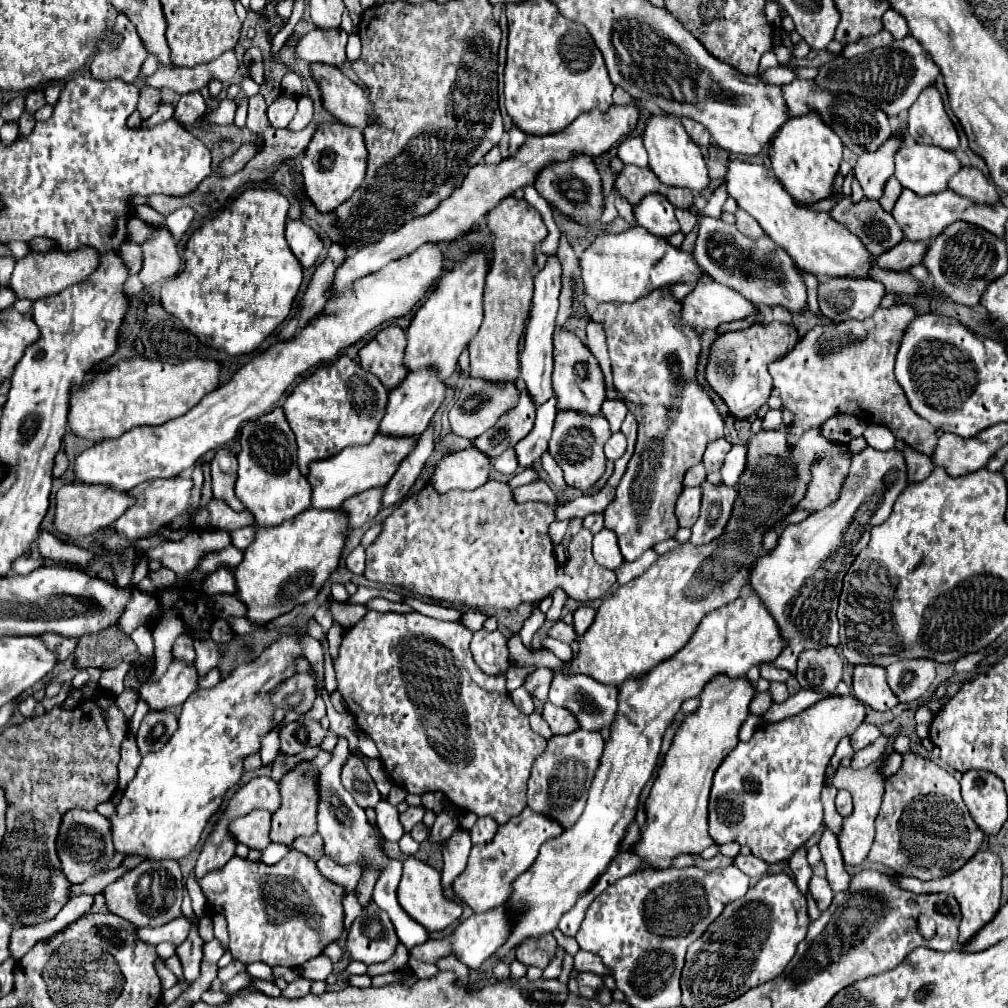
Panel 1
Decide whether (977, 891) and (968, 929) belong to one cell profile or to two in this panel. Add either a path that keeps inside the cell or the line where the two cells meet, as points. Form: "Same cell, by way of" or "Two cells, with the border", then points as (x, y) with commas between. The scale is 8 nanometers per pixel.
Same cell, by way of (974, 909)

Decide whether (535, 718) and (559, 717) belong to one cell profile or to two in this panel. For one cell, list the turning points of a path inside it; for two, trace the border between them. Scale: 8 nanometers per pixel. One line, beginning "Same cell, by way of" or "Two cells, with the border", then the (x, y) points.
Two cells, with the border (541, 713), (542, 717), (544, 718), (544, 721), (548, 724), (548, 727), (552, 730), (553, 734)

